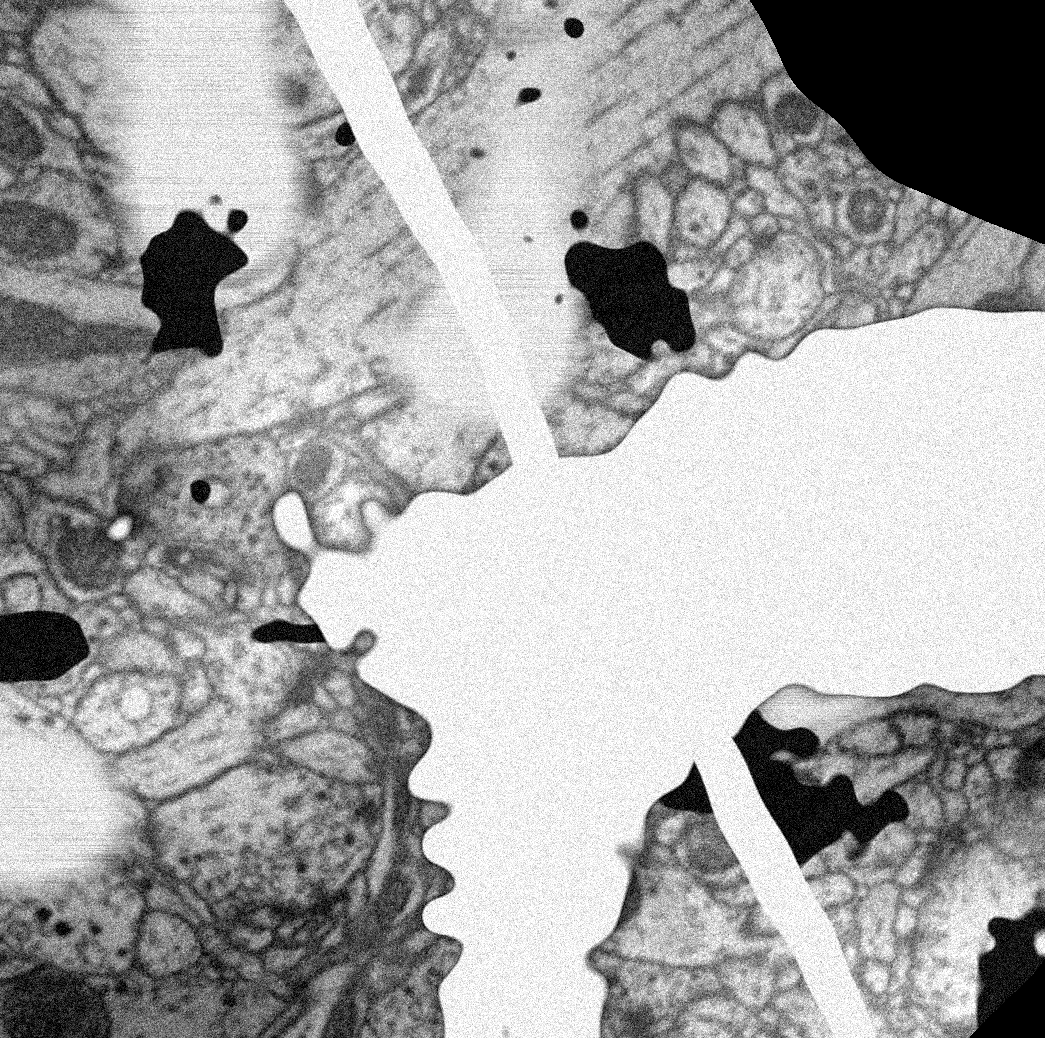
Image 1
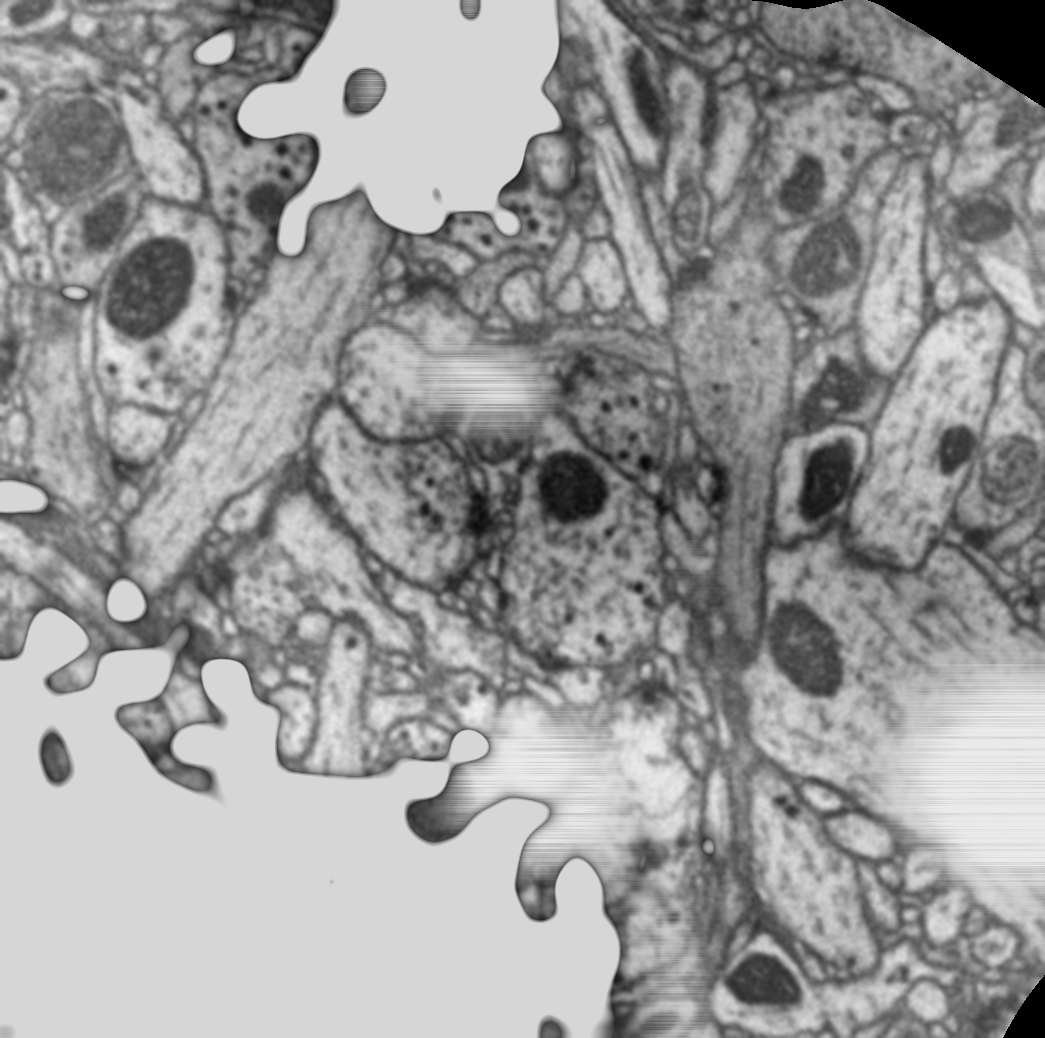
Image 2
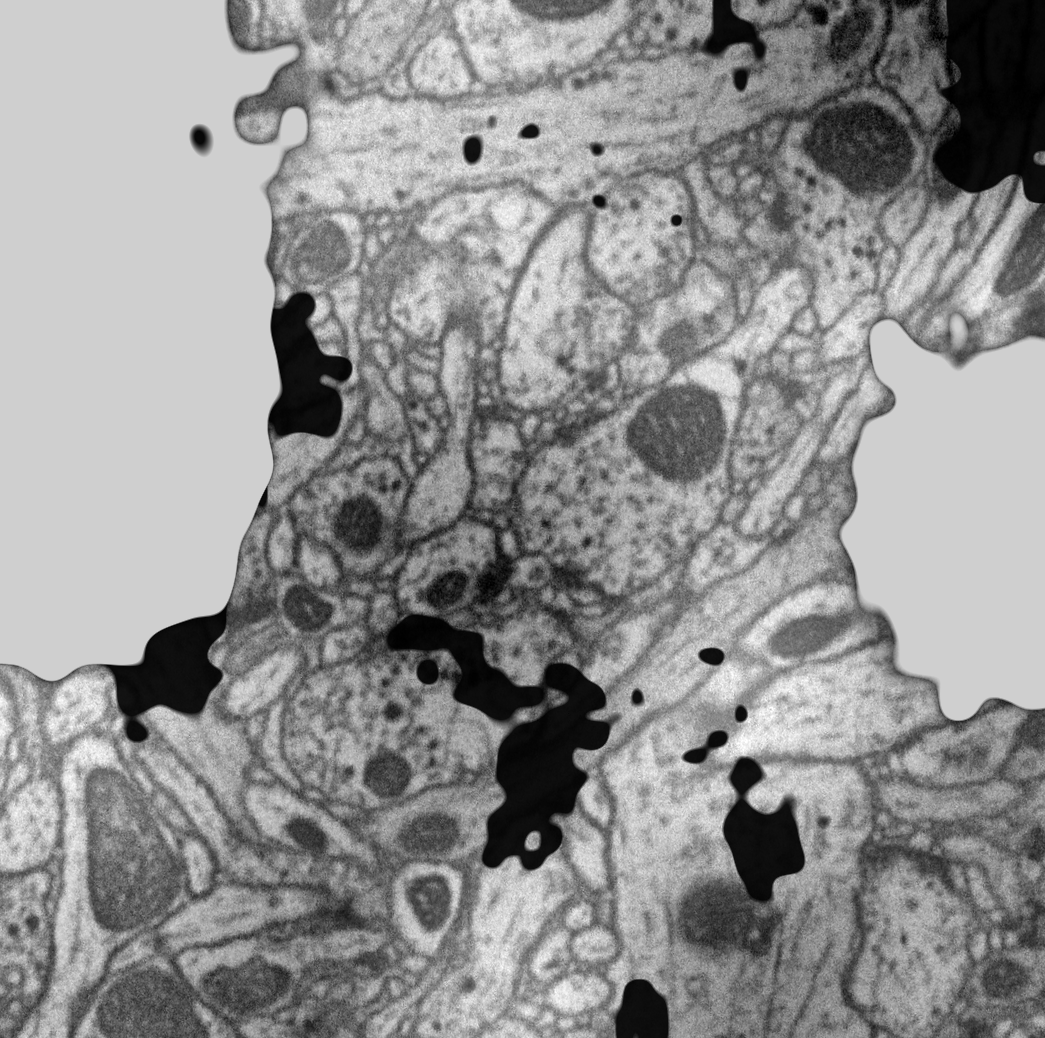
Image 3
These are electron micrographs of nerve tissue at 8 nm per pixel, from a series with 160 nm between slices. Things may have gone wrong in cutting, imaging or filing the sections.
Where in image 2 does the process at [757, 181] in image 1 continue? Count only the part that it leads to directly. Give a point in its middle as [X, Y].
[763, 992]

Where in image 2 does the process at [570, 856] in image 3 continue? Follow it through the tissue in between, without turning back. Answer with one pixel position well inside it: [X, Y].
[869, 839]

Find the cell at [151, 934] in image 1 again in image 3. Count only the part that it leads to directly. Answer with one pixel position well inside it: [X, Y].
[439, 70]

